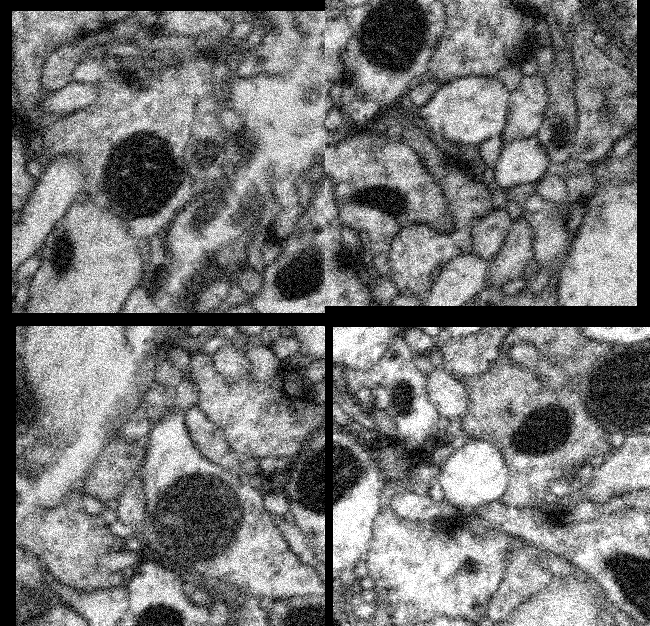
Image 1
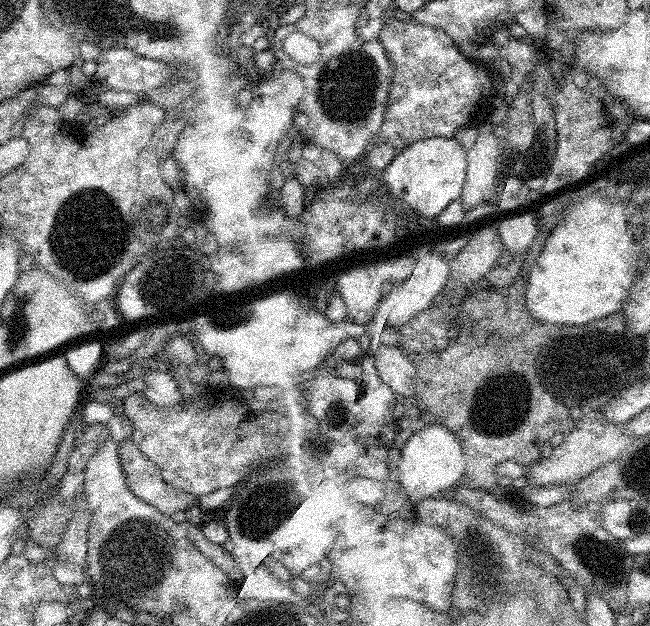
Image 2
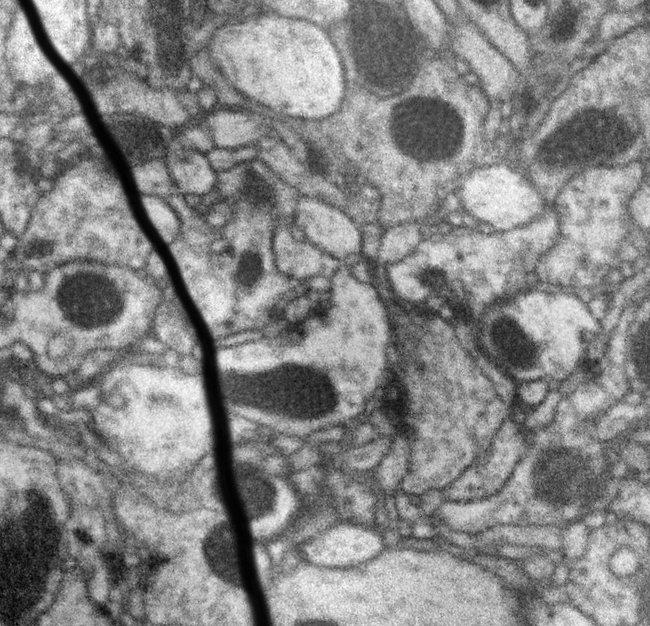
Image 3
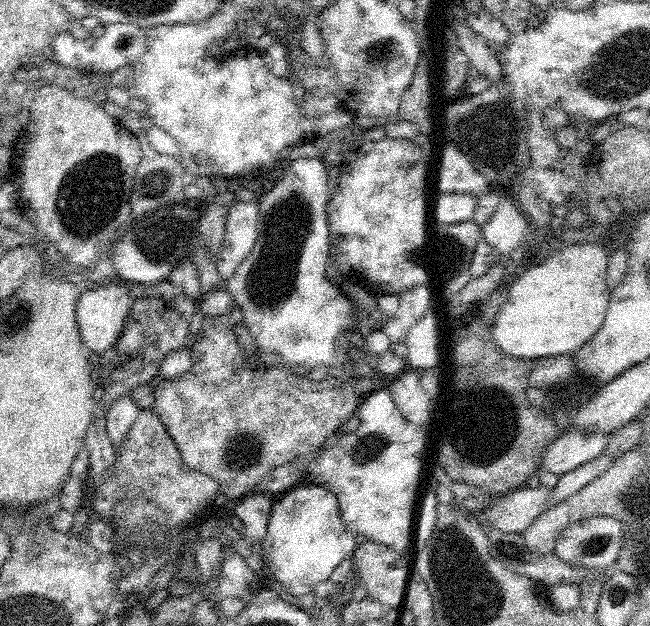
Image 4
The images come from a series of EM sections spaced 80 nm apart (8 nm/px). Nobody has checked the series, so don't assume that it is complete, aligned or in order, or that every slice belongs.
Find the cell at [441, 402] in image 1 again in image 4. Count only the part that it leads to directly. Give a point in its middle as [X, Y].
[411, 399]

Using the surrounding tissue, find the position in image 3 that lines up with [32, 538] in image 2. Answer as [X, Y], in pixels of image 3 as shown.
[550, 581]

